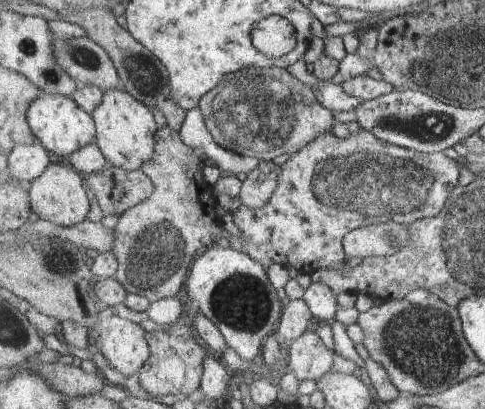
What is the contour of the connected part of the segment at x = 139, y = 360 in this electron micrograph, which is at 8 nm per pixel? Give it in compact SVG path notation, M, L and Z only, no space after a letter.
M107 307L99 313L98 322L92 331L89 331L92 347L101 349L100 354L115 371L123 374L125 378L133 377L142 371L145 363L148 363L151 355L151 347L148 345L147 332L143 331L135 323L120 319Z

